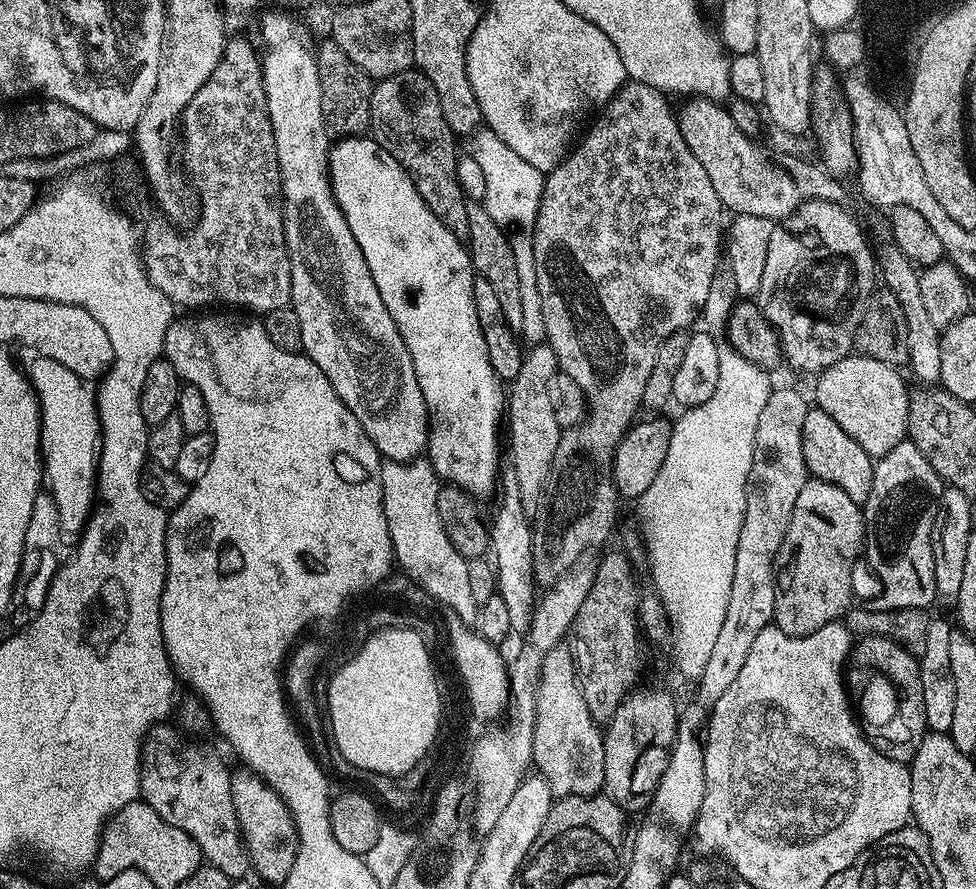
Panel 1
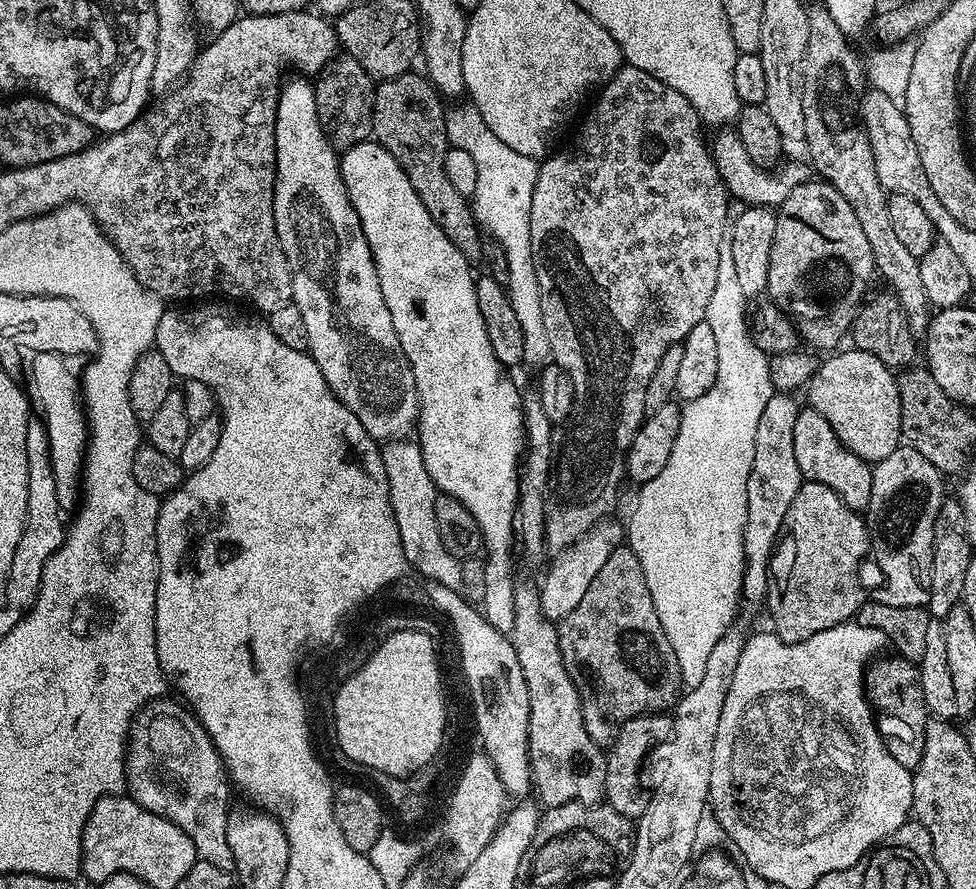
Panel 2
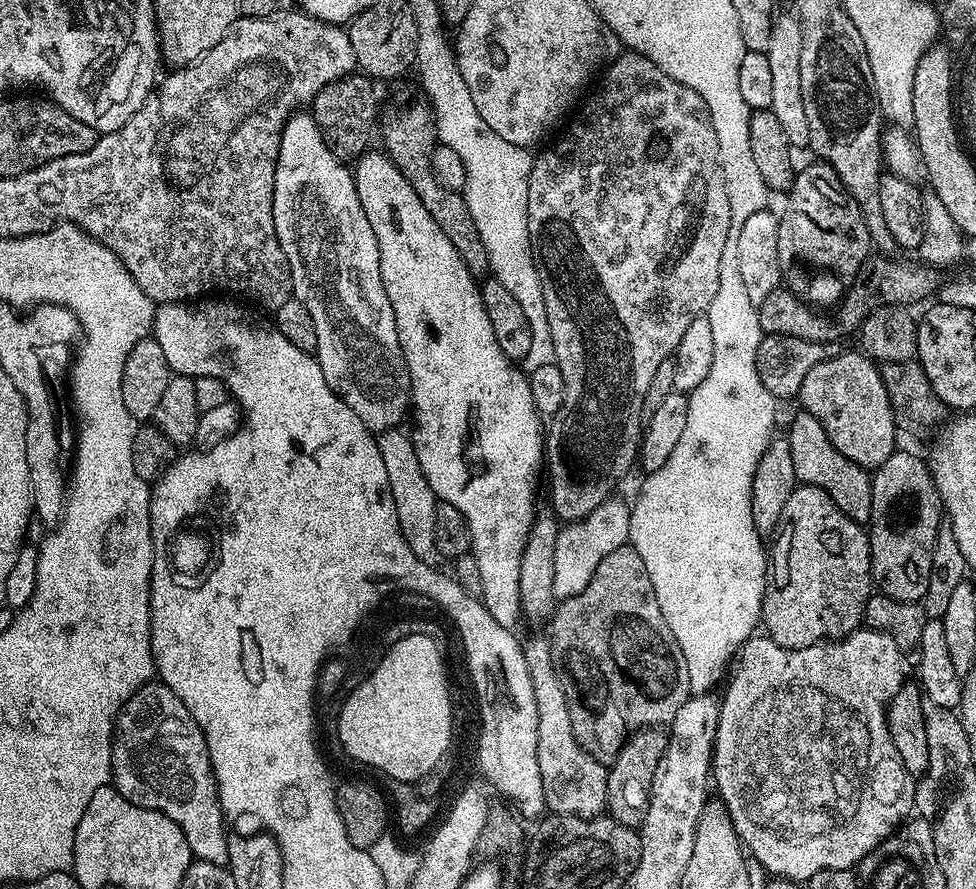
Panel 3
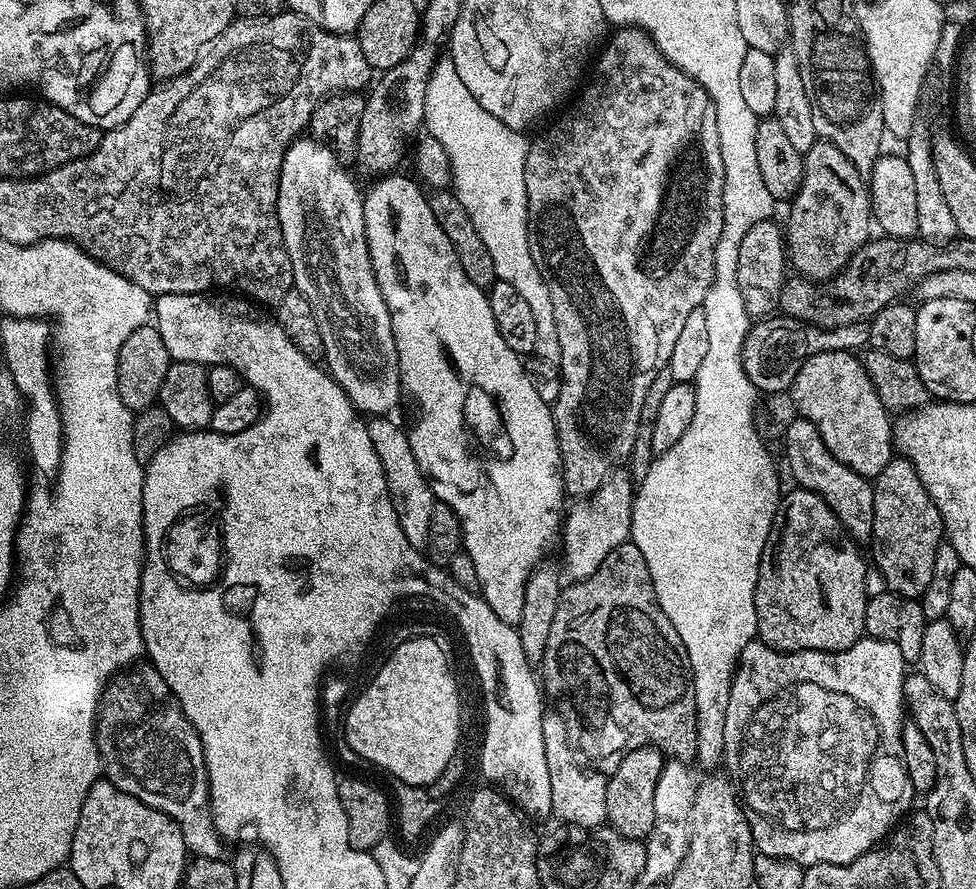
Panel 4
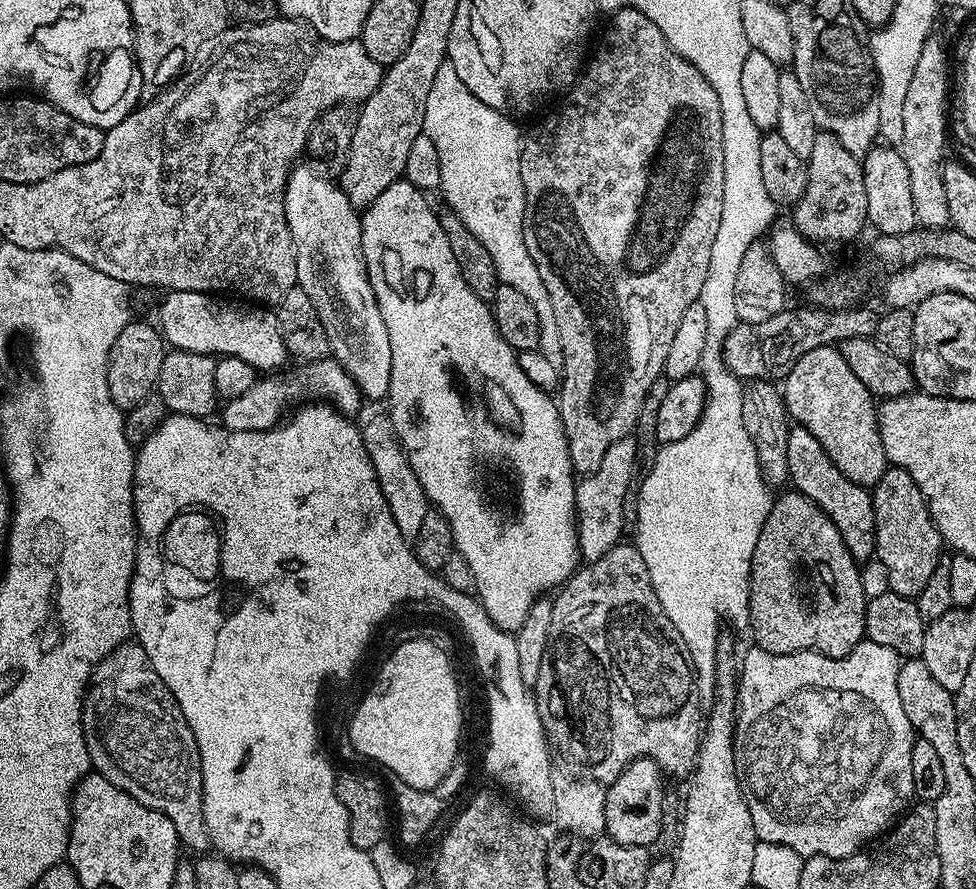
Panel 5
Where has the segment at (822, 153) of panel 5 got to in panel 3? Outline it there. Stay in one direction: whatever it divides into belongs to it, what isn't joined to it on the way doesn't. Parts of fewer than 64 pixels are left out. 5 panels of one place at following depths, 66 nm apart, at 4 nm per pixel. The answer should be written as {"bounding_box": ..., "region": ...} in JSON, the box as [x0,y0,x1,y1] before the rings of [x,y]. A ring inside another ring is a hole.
{"bounding_box":[778,163,872,309],"region":[[[815,163],[801,167],[792,187],[787,189],[788,201],[784,204],[784,212],[779,213],[778,266],[783,287],[805,304],[820,309],[828,308],[831,304],[832,307],[839,305],[844,299],[861,266],[869,259],[868,247],[872,244],[872,236],[868,233],[867,222],[864,221],[865,209],[858,202],[854,202],[854,198],[844,189],[836,171],[829,164]]]}

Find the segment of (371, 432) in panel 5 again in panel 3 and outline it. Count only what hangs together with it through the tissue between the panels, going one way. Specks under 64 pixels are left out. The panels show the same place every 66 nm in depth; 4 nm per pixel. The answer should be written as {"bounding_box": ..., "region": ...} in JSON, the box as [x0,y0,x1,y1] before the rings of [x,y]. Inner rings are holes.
{"bounding_box":[379,427,438,562],"region":[[[394,427],[379,433],[382,462],[386,462],[386,478],[390,478],[390,494],[394,494],[394,510],[398,510],[398,526],[402,526],[402,538],[406,538],[406,546],[410,546],[412,553],[420,560],[432,562],[438,556],[434,538],[437,499],[430,490],[430,482],[426,482],[426,474],[422,474],[411,435],[407,431],[400,431],[399,427]]]}

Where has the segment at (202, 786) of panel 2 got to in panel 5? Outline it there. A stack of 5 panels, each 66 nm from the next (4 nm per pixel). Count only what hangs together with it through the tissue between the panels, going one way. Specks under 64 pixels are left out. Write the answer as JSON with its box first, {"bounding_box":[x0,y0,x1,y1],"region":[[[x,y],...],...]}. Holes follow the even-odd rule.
{"bounding_box":[82,644,210,854],"region":[[[119,644],[102,663],[96,665],[82,697],[82,723],[91,767],[114,786],[142,802],[142,806],[150,806],[150,810],[166,814],[166,818],[174,822],[176,836],[185,849],[188,847],[195,854],[207,853],[210,841],[202,810],[202,762],[198,746],[178,702],[162,678],[154,674],[148,664],[146,650],[142,650],[140,644]]]}

